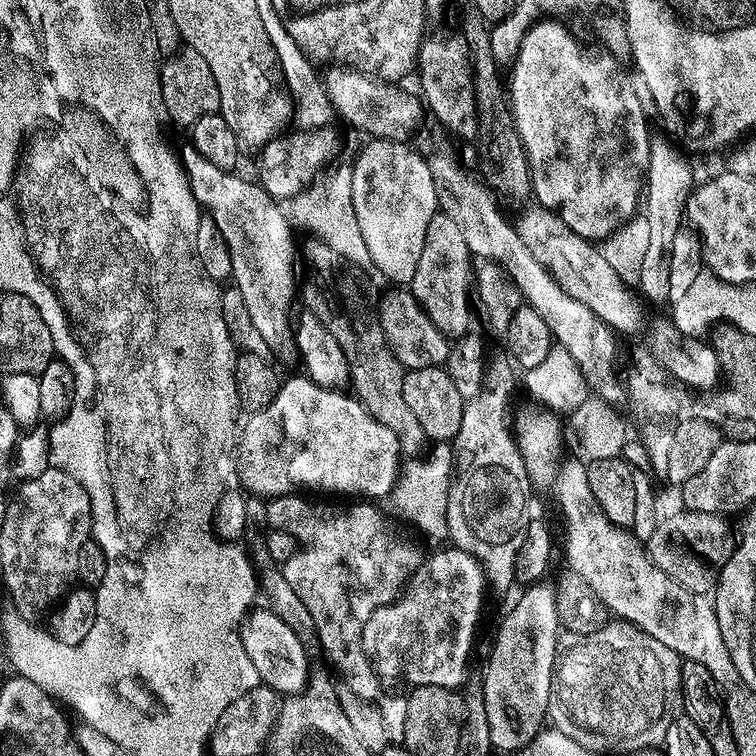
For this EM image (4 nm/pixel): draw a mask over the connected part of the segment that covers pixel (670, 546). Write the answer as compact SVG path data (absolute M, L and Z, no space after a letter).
M679 510L657 523L646 542L652 565L671 580L679 591L689 594L708 594L713 591L720 565L727 560L734 547L730 530L723 515Z

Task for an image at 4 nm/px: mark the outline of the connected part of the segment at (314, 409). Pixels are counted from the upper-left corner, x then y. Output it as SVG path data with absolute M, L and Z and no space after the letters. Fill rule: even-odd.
M300 374L300 376L292 376L285 384L283 381L283 383L277 387L276 393L266 407L251 413L251 415L247 417L249 420L245 422L244 429L240 432L240 457L236 460L236 472L240 475L241 482L245 484L243 487L247 489L253 497L271 498L286 495L293 490L306 490L302 488L317 488L320 492L332 492L332 494L338 494L342 490L350 490L356 497L363 496L366 498L376 498L372 496L387 497L391 493L402 460L402 453L398 446L397 436L391 433L386 426L383 426L383 424L374 419L354 396L346 392L344 395L342 393L344 392L316 384L315 381L309 379L307 375Z

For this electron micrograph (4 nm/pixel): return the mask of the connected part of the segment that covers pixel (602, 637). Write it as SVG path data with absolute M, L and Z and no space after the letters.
M612 623L616 624L608 624L605 628L597 626L591 632L573 635L569 644L559 645L556 666L552 670L552 685L548 691L546 720L555 731L566 734L589 753L635 754L640 748L663 741L665 730L672 725L674 713L682 700L682 661L674 650L670 650L670 646L662 646L658 638L650 638L630 624Z

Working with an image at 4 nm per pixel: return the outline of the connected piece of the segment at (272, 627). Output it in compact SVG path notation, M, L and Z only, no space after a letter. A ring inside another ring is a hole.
M253 607L239 625L240 641L246 650L246 658L258 670L261 681L278 694L296 694L305 687L304 646L297 631L276 617L267 607Z

